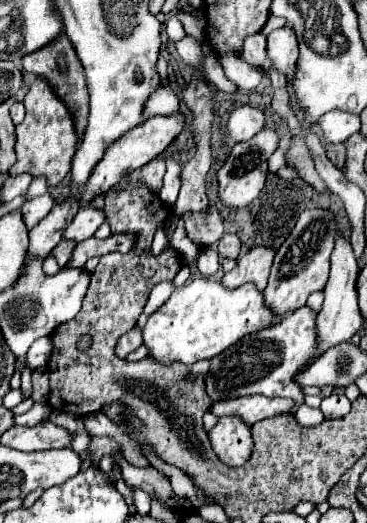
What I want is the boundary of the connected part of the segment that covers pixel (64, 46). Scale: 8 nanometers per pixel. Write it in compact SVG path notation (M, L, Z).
M61 36L57 42L41 48L39 52L27 54L23 58L23 68L29 74L35 76L43 76L47 80L47 84L51 84L53 92L59 96L59 100L63 100L63 104L67 106L67 110L71 112L73 120L75 120L75 132L79 136L79 142L83 140L83 132L87 128L87 110L89 110L89 94L87 94L87 84L85 84L85 76L83 76L83 66L79 64L79 58L75 54L73 44L69 42L67 36Z

